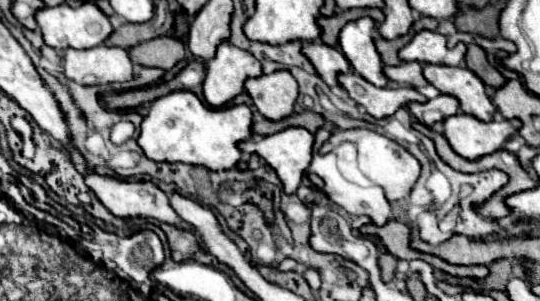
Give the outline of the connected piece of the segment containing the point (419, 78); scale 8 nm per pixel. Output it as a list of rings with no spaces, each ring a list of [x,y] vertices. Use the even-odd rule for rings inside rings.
[[[402,62],[398,66],[384,66],[384,74],[388,80],[402,86],[420,88],[428,84],[426,78],[422,76],[422,66],[418,62]]]

